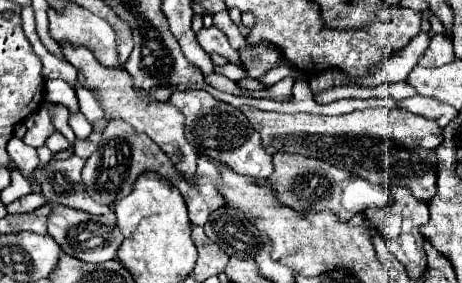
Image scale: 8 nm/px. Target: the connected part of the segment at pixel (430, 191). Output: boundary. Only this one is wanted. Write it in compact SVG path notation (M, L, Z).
M242 107L242 111L260 133L266 151L272 155L288 151L324 159L372 183L406 185L422 201L430 201L436 193L436 157L432 151L442 143L442 129L436 121L402 109L364 109L338 117L264 113L250 107Z

